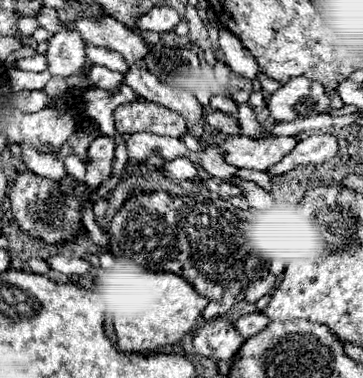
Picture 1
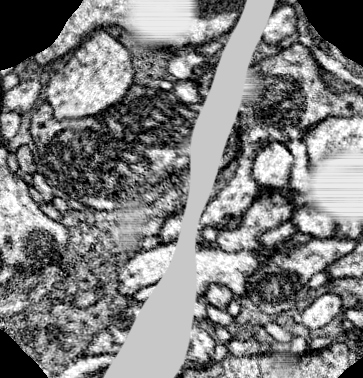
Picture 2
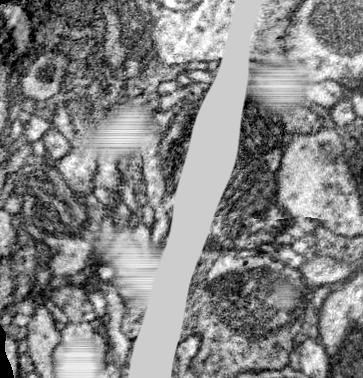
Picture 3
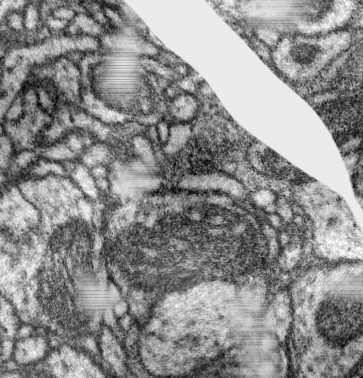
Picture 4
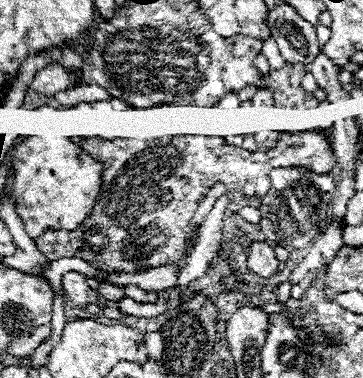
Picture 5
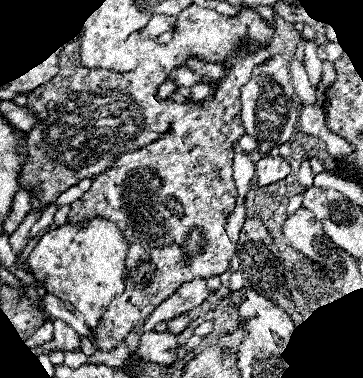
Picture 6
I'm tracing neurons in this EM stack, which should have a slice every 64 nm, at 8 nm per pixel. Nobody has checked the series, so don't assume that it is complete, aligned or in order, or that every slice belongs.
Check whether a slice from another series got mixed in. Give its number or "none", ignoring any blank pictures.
none

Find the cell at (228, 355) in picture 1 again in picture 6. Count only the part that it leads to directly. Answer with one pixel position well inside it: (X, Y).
(65, 336)

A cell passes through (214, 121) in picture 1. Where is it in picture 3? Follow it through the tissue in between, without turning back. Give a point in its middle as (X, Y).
(56, 144)

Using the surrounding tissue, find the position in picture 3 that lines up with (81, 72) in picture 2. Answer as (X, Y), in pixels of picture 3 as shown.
(328, 178)

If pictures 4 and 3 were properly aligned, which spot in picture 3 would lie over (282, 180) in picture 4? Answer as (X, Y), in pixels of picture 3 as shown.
(157, 64)

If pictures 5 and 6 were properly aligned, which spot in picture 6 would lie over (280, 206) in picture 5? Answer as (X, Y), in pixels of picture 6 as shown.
(260, 116)

